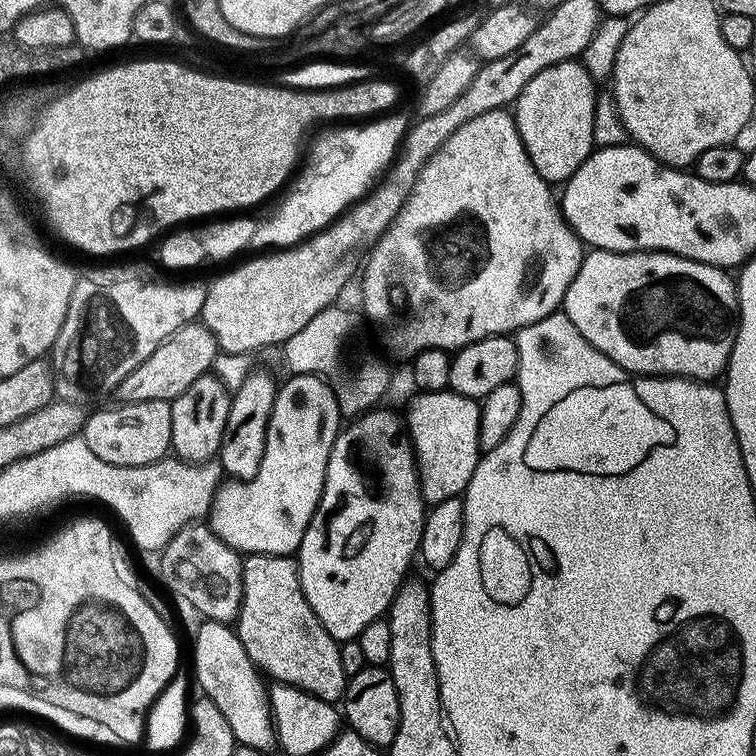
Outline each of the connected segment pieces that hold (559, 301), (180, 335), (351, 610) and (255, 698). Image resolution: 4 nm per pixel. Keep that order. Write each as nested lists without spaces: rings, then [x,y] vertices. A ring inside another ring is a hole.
[[[499,108],[493,112],[482,114],[454,130],[450,138],[426,162],[420,172],[418,182],[406,198],[400,213],[394,218],[391,226],[380,235],[379,240],[371,245],[368,265],[364,268],[364,310],[363,315],[373,320],[380,327],[380,336],[384,344],[392,352],[405,352],[408,358],[422,350],[443,348],[459,350],[467,344],[478,342],[487,336],[515,334],[521,328],[530,326],[542,318],[553,315],[563,305],[564,295],[574,282],[574,274],[582,266],[586,255],[586,245],[577,232],[568,225],[568,219],[558,203],[557,193],[552,193],[547,180],[544,180],[534,170],[530,158],[524,149],[524,142],[516,129],[516,117],[511,111]]]
[[[202,322],[183,324],[170,338],[166,338],[142,362],[142,366],[134,366],[126,378],[116,387],[114,396],[121,404],[130,402],[146,402],[147,400],[167,400],[169,402],[178,397],[189,388],[198,378],[209,375],[212,363],[218,357],[216,347],[216,335],[211,332]]]
[[[382,407],[365,411],[363,414],[356,416],[349,423],[352,425],[344,433],[341,431],[335,442],[332,443],[330,458],[326,466],[324,489],[320,495],[318,506],[306,526],[306,534],[302,538],[298,549],[302,594],[306,594],[306,602],[310,602],[310,610],[314,610],[314,614],[318,614],[318,622],[322,622],[322,626],[326,626],[326,634],[330,634],[338,642],[359,638],[362,630],[366,630],[366,626],[370,626],[370,622],[381,619],[387,613],[388,608],[394,602],[397,590],[409,575],[408,567],[411,566],[412,559],[414,561],[417,559],[420,550],[426,505],[424,496],[420,493],[420,475],[416,473],[416,453],[412,451],[412,442],[408,439],[405,421],[401,417],[399,420],[394,413],[387,412]]]
[[[204,620],[201,628],[196,632],[196,641],[192,644],[192,668],[196,671],[196,680],[200,683],[199,691],[222,710],[222,718],[230,726],[237,745],[253,748],[260,753],[267,753],[267,748],[277,743],[276,726],[272,723],[272,705],[270,703],[269,691],[264,688],[261,673],[255,664],[252,663],[250,654],[242,646],[242,642],[229,625],[219,624],[213,620]]]

